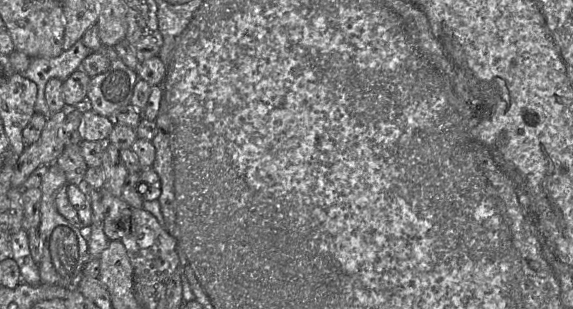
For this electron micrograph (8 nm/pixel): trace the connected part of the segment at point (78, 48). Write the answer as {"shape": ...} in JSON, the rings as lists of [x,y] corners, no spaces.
{"shape":[[[79,40],[69,50],[63,51],[57,57],[31,58],[28,69],[20,74],[37,85],[37,98],[34,106],[36,113],[47,118],[51,115],[45,99],[47,82],[52,78],[64,82],[74,71],[80,69],[82,61],[91,53],[92,50]]]}

